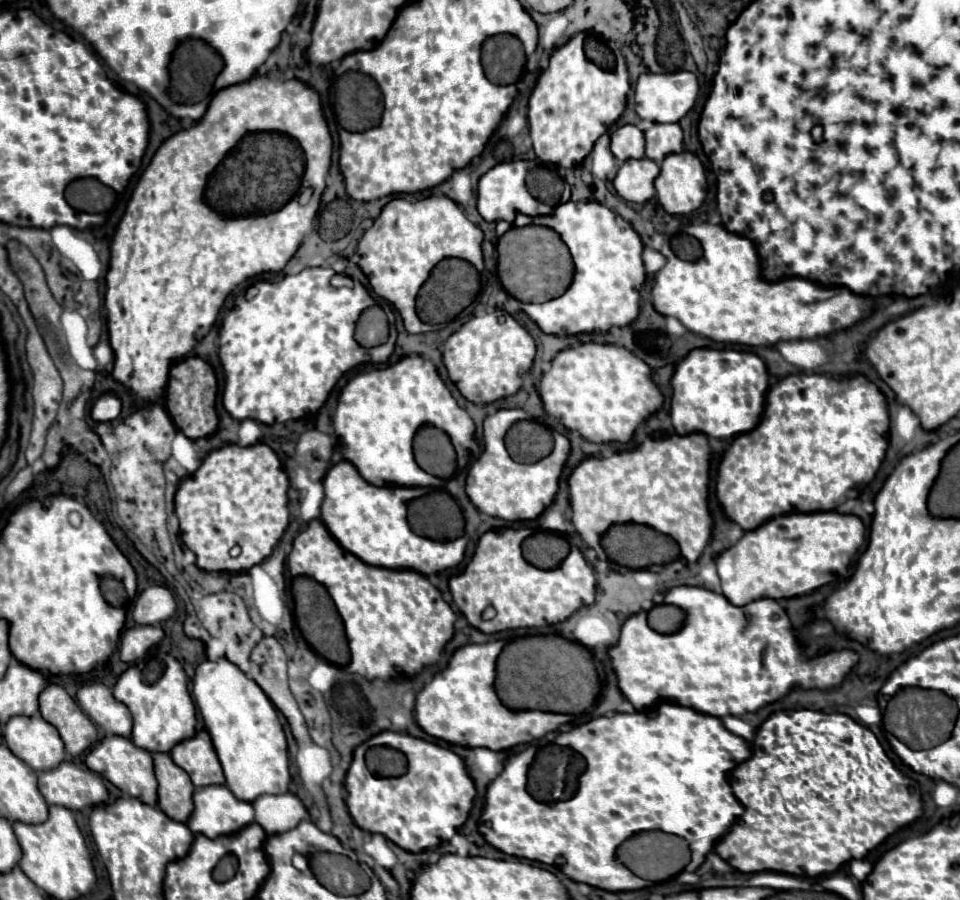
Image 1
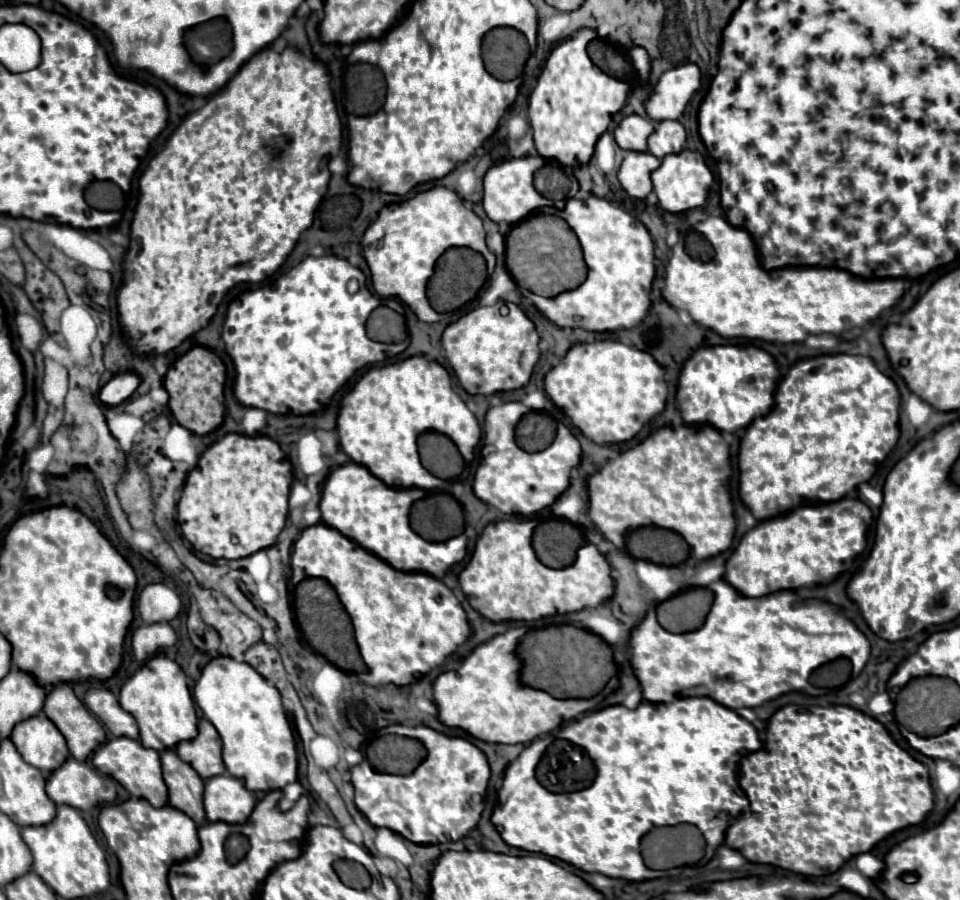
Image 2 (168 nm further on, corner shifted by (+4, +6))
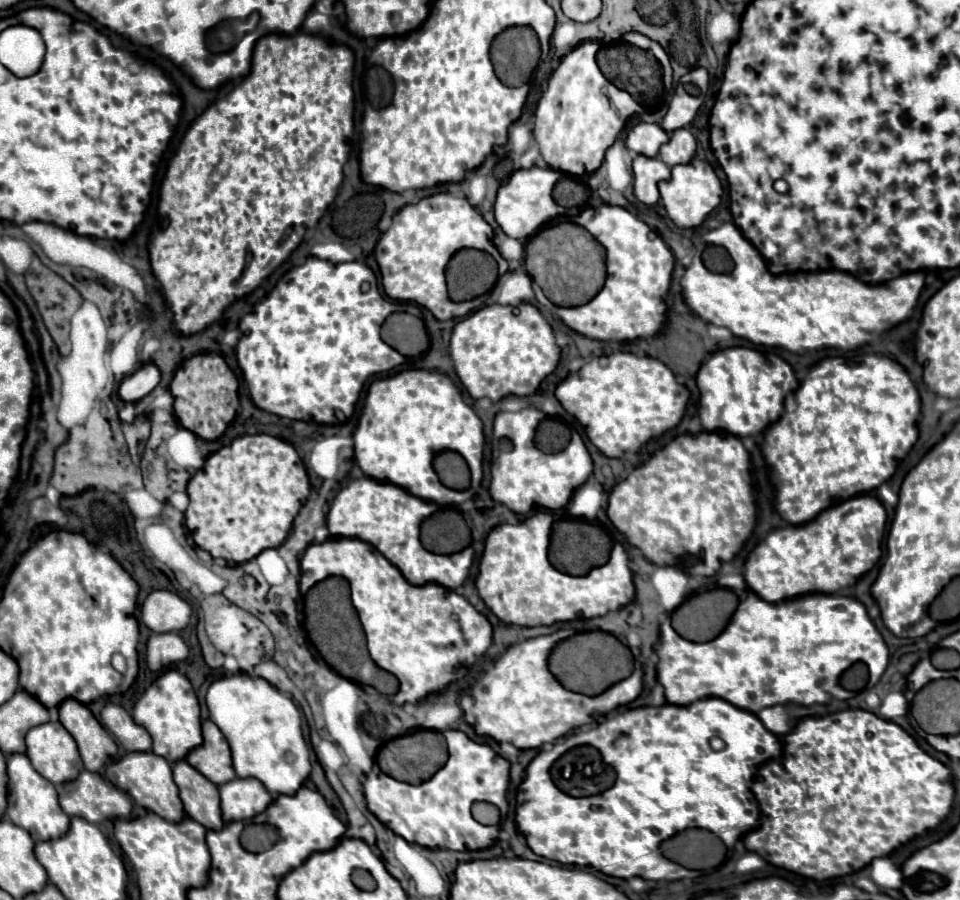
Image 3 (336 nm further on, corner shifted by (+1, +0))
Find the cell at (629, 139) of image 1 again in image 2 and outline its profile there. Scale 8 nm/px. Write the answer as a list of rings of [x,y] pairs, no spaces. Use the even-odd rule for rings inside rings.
[[[627,115],[615,129],[615,141],[621,149],[647,151],[647,139],[655,131],[653,123],[641,115]]]

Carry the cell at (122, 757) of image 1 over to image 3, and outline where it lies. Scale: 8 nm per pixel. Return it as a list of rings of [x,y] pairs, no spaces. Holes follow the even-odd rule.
[[[136,751],[136,753],[126,753],[122,759],[114,761],[112,765],[106,767],[106,777],[122,791],[126,791],[138,805],[146,807],[148,811],[154,811],[156,815],[164,817],[166,821],[180,821],[184,817],[182,801],[178,797],[178,787],[172,781],[172,769],[164,757],[158,757],[154,753],[146,751]]]

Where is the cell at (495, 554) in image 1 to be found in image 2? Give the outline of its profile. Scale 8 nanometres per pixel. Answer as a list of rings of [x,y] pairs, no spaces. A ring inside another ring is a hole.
[[[505,518],[489,523],[477,539],[469,565],[459,575],[459,585],[467,601],[491,621],[535,621],[557,613],[573,613],[587,607],[599,607],[613,597],[611,565],[595,545],[577,551],[573,565],[565,569],[545,567],[531,545],[536,518]]]

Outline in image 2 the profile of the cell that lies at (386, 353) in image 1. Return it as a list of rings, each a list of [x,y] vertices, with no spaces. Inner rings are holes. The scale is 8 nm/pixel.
[[[335,255],[323,257],[305,257],[291,271],[281,275],[277,281],[259,287],[255,291],[243,293],[229,305],[225,325],[223,325],[223,341],[229,357],[235,363],[237,379],[235,379],[235,397],[239,403],[247,407],[265,409],[269,413],[293,413],[293,415],[309,415],[321,411],[333,395],[365,365],[385,361],[385,357],[393,357],[402,353],[410,341],[390,344],[371,341],[365,333],[365,321],[369,313],[381,305],[381,299],[373,295],[365,283],[365,275],[361,269],[353,267],[347,259]],[[359,279],[361,289],[351,295],[347,291],[347,281]]]

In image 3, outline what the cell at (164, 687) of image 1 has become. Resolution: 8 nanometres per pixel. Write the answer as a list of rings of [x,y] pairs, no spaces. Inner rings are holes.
[[[166,671],[160,675],[134,703],[132,719],[142,725],[152,737],[152,753],[162,755],[168,763],[184,759],[190,749],[202,743],[200,731],[200,705],[190,681],[179,671]]]

